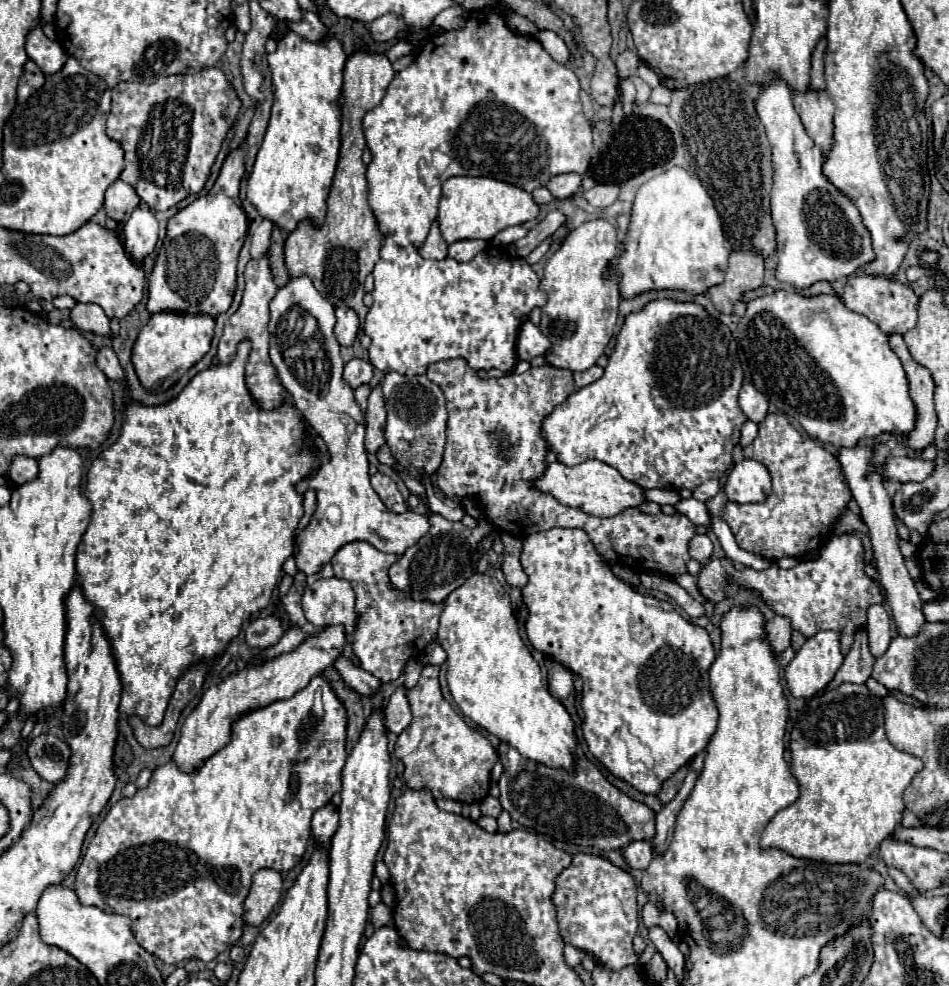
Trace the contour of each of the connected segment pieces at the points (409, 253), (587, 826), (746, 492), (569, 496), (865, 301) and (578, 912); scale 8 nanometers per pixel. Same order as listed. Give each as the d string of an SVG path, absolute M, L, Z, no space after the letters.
M388 234L372 276L374 304L364 320L364 334L372 340L368 350L370 362L382 372L398 372L408 378L426 374L428 364L456 358L466 360L474 372L488 372L492 368L500 372L512 372L518 362L518 330L534 308L546 304L546 292L540 290L540 278L530 268L530 264L500 246L490 246L478 252L470 262L456 262L454 258L426 260L414 246L400 246L394 236Z
M500 742L498 756L504 766L498 780L500 804L522 828L558 842L598 850L618 850L630 842L654 838L654 812L612 786L590 760L578 758L570 772L558 770L524 758L506 742Z
M756 460L734 464L726 478L724 492L732 502L762 502L770 494L770 474L766 466Z
M556 460L546 468L544 476L536 478L530 486L538 492L554 496L564 506L580 508L592 516L614 516L626 508L632 508L644 502L642 488L638 484L624 480L618 470L614 470L612 466L600 460L586 460L576 466L566 466Z
M852 274L848 282L844 284L844 292L840 294L844 306L848 310L854 310L856 314L866 316L870 322L874 322L884 334L906 334L916 326L916 308L918 308L918 296L912 292L910 286L888 280L882 276L864 276L864 274Z
M576 854L572 864L558 876L554 904L558 910L558 926L566 944L594 954L598 964L610 970L622 970L638 962L632 938L638 928L636 884L634 878L592 854Z

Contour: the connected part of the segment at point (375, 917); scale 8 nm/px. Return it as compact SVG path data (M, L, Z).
M378 904L376 908L372 908L372 916L370 916L370 922L374 928L378 926L394 926L394 920L392 920L392 910L386 906L386 904Z

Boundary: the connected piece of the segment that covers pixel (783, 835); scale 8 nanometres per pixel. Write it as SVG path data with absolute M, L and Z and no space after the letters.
M840 684L834 690L826 690L824 694L806 700L806 706L798 712L798 718L796 718L792 734L790 734L790 752L792 752L792 764L790 764L790 768L792 768L792 774L798 778L800 798L792 806L780 810L770 820L770 824L764 828L764 832L760 836L760 846L762 848L780 848L780 850L784 850L784 852L788 852L788 854L792 854L796 858L818 860L818 862L828 862L828 864L850 864L850 862L862 864L882 844L882 840L886 840L888 836L892 836L894 830L898 828L898 824L902 820L902 812L904 812L904 790L912 782L914 774L922 768L922 760L918 756L912 756L912 754L906 754L906 752L898 752L888 742L886 730L884 730L884 706L882 706L882 698L874 696L866 688L866 684Z

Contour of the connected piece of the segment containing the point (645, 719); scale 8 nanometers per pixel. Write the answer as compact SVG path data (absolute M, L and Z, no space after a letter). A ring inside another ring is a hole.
M550 528L546 532L526 536L522 540L520 564L522 564L524 572L528 574L528 584L526 584L526 588L522 588L522 598L524 598L524 604L530 612L528 620L526 620L526 632L528 632L532 646L536 650L540 650L544 656L548 656L554 662L568 668L572 674L576 674L584 682L584 690L582 690L584 728L582 728L582 732L584 732L584 740L588 744L588 750L594 754L596 760L600 760L606 766L606 770L610 774L628 782L630 786L634 786L642 794L654 794L656 796L662 790L662 782L666 782L676 770L686 766L694 756L698 756L708 746L708 742L714 736L716 726L718 726L718 710L716 710L716 704L710 696L710 680L708 680L708 670L710 670L710 664L714 662L716 654L714 654L708 632L704 628L684 620L668 602L656 600L654 596L648 596L648 594L640 594L636 588L632 588L630 584L620 580L612 572L612 568L606 562L602 562L602 558L598 558L594 544L590 542L590 538L584 530ZM626 726L628 726L628 734L626 734L628 738L622 738L622 732Z

